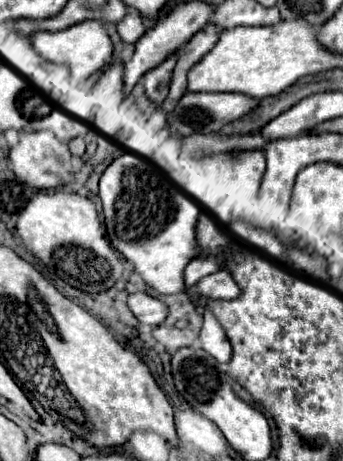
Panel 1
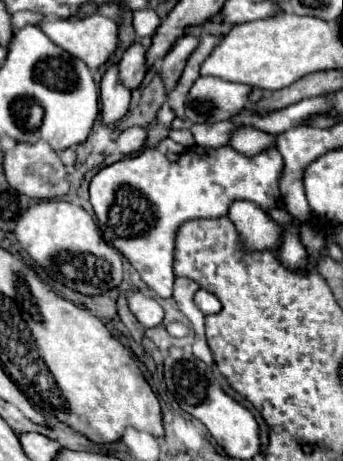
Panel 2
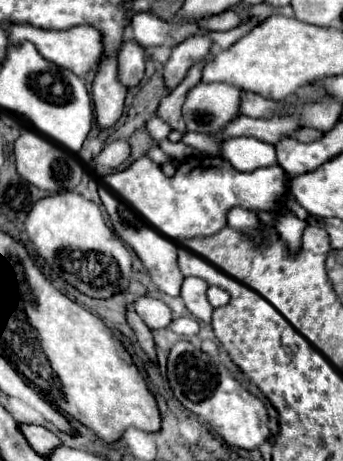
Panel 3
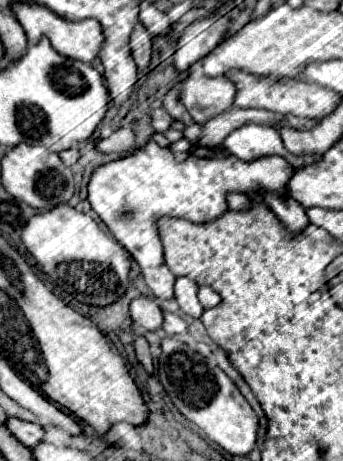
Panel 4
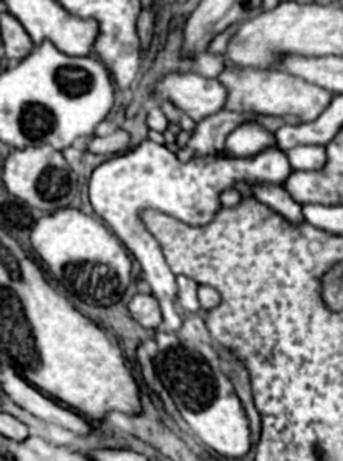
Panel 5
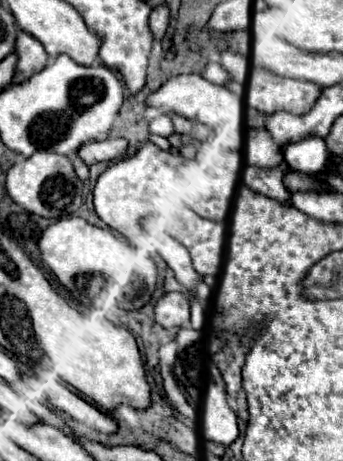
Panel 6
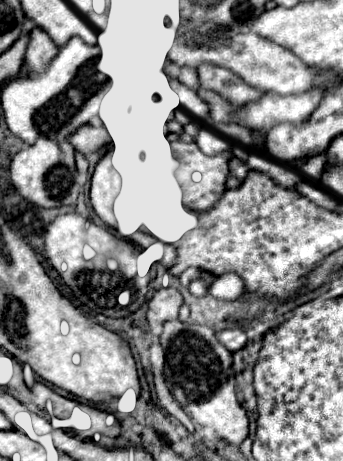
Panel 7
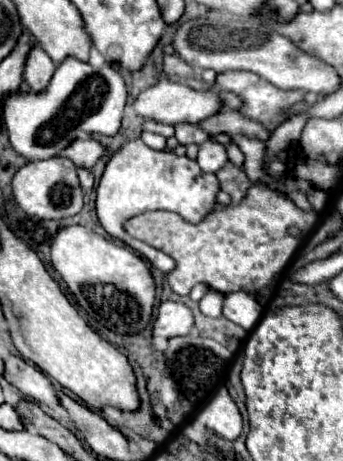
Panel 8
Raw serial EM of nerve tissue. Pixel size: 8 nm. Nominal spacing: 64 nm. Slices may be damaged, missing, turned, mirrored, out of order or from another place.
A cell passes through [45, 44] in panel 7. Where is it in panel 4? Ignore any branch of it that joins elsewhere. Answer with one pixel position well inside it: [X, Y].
[11, 31]

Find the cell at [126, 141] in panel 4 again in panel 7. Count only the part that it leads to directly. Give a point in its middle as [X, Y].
[87, 140]

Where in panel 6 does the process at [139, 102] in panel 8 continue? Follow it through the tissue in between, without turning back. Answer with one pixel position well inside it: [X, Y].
[191, 97]

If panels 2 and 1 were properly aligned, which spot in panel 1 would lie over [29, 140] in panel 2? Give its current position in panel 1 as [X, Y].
[38, 132]

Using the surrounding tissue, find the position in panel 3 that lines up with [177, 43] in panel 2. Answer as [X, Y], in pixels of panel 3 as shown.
[177, 50]

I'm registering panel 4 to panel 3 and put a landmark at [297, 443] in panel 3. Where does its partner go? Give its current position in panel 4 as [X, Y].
[285, 452]

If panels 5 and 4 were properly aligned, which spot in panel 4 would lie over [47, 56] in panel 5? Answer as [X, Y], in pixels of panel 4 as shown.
[49, 60]

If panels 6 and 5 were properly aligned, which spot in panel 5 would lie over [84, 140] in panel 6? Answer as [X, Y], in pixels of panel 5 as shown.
[79, 133]

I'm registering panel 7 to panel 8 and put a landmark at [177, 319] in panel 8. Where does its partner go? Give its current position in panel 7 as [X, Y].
[171, 303]

